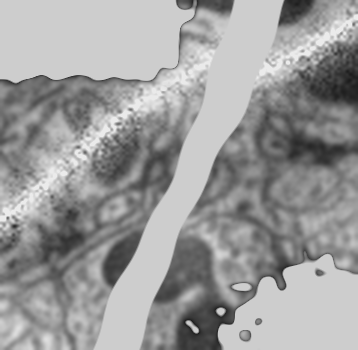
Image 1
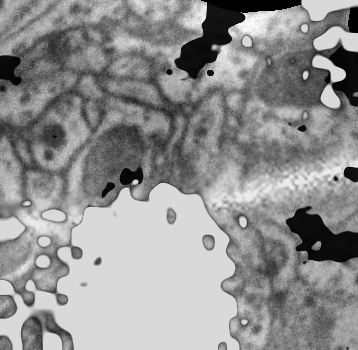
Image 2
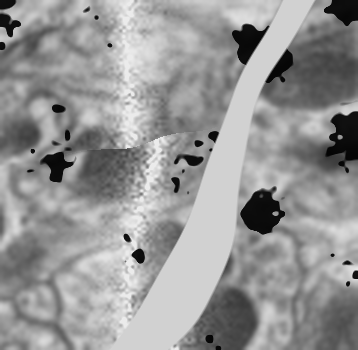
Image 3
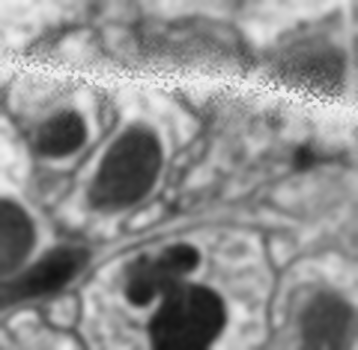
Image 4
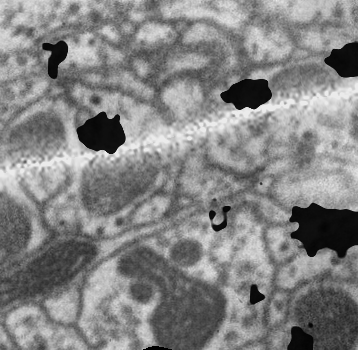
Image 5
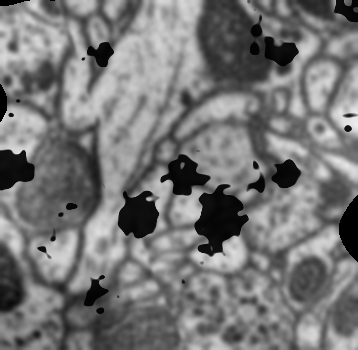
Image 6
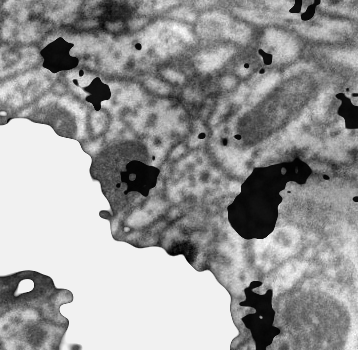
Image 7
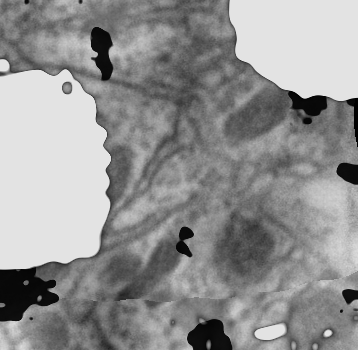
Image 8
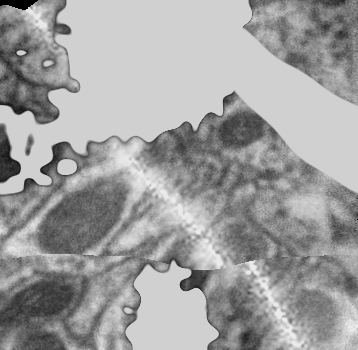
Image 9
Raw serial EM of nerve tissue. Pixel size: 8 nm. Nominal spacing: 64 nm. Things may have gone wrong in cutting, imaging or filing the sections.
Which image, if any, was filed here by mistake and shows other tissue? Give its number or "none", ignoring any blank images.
6

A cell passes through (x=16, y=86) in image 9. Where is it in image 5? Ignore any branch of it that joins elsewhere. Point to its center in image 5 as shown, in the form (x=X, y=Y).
(x=3, y=102)

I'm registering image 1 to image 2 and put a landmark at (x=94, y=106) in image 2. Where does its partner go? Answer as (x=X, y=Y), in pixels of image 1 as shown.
(x=76, y=108)

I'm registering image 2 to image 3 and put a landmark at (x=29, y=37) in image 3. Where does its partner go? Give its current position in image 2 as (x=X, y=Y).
(x=52, y=34)

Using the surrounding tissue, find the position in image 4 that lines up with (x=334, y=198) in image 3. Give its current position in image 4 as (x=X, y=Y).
(x=297, y=193)

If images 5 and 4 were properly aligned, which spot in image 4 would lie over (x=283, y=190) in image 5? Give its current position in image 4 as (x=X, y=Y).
(x=284, y=194)

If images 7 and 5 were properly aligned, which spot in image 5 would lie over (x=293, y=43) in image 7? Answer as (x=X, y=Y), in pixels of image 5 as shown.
(x=283, y=48)

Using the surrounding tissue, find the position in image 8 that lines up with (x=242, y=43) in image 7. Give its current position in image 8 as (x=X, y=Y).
(x=227, y=44)

